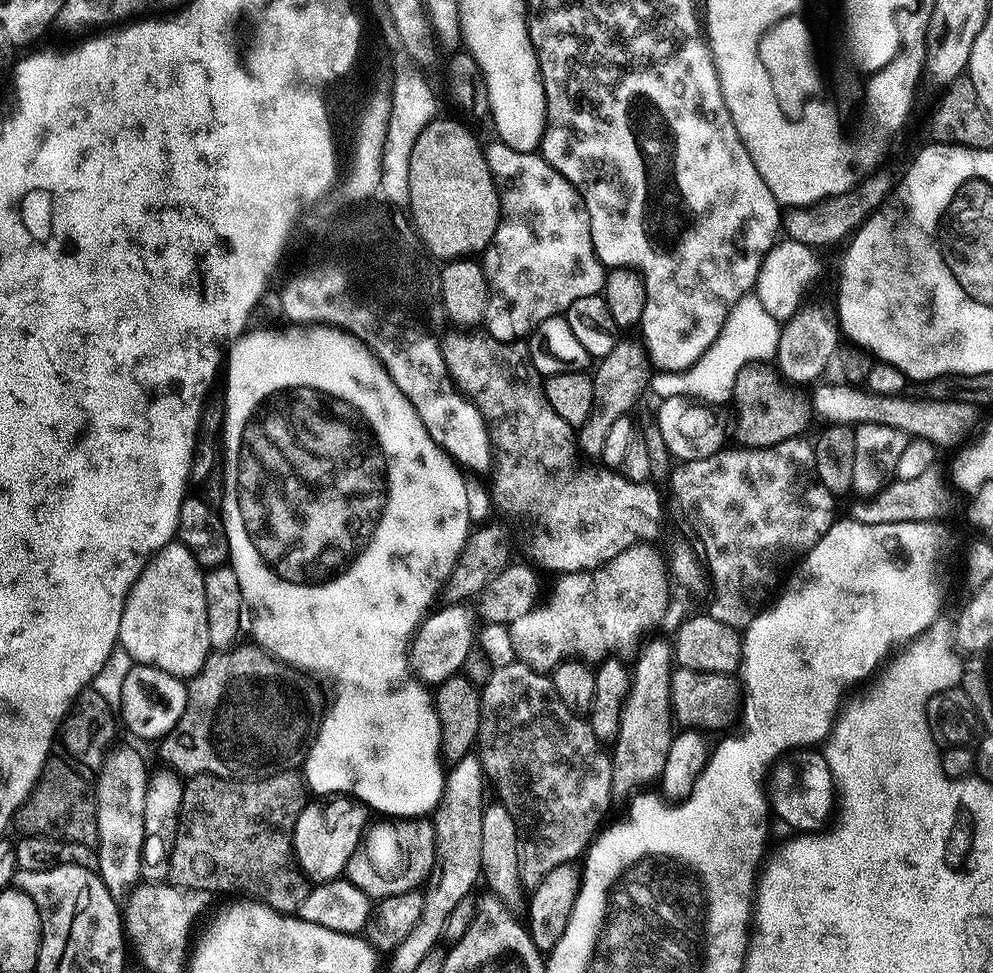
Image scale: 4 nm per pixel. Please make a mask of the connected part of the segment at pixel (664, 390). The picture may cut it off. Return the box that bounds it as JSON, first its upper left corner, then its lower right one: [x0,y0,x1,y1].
[651,294,781,404]

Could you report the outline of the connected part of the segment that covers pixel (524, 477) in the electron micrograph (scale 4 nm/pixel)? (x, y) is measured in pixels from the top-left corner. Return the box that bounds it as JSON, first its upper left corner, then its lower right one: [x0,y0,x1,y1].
[442,330,660,573]

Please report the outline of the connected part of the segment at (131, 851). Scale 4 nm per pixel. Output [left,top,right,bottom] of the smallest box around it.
[94,747,150,898]

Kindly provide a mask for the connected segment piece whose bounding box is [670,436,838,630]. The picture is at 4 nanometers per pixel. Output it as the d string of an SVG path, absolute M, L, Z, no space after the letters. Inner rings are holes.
M795 436L786 442L778 442L769 448L745 448L743 446L735 446L736 448L732 448L733 446L728 446L725 447L723 452L716 452L710 458L686 460L677 463L673 467L670 477L672 492L676 495L676 500L680 503L681 510L688 515L688 520L692 523L693 530L696 531L696 536L700 539L701 545L699 544L699 547L702 549L702 552L702 547L704 547L705 553L703 552L703 555L706 557L706 572L710 577L711 587L712 584L716 587L716 601L713 602L712 608L710 608L710 615L718 618L718 622L726 622L726 626L737 630L747 628L752 619L759 612L763 612L769 601L773 599L774 593L781 587L782 581L785 579L789 569L820 541L820 536L826 534L826 530L830 530L830 526L837 519L837 497L833 496L830 490L826 490L826 486L822 486L822 482L818 478L818 470L814 466L814 450L812 449L812 444L806 441L807 439Z

